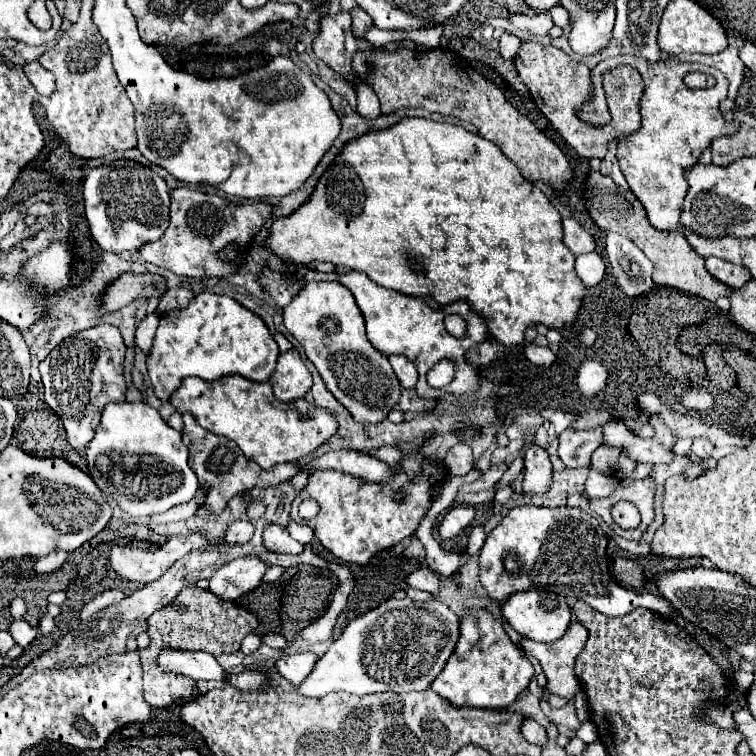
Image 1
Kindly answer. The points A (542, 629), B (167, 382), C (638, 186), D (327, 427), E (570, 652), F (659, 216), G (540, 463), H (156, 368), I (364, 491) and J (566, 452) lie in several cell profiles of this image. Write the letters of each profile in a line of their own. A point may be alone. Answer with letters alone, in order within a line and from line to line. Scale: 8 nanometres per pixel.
A
B H
C F
D
E
G
I
J

